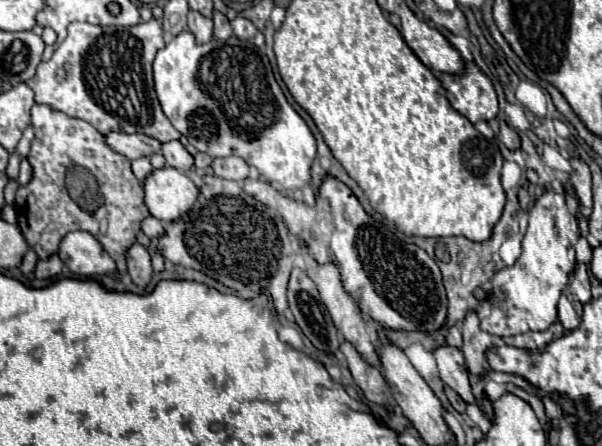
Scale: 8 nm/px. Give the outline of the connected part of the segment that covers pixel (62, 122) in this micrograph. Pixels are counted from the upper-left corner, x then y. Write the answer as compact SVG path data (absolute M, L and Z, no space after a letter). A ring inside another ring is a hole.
M34 105L32 127L34 141L28 153L28 163L32 165L32 181L16 191L18 227L28 247L32 247L40 259L48 259L58 253L60 241L66 237L66 233L82 229L100 241L100 245L116 261L118 273L124 277L124 255L136 243L136 235L140 233L142 221L150 217L150 211L144 203L142 185L130 169L130 159L122 157L112 147L108 147L104 137L90 123L82 119L70 119L64 113L54 113L46 105ZM82 209L86 209L86 213ZM88 213L94 217L90 217Z

